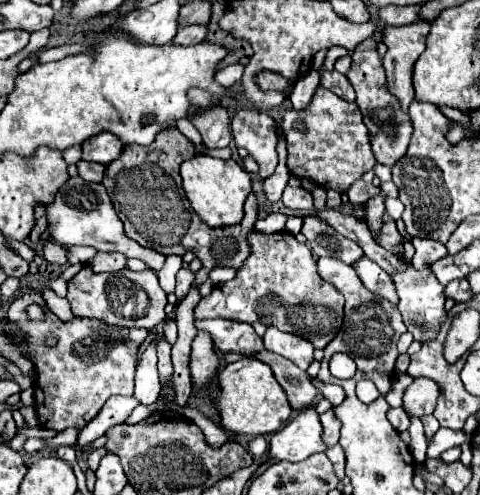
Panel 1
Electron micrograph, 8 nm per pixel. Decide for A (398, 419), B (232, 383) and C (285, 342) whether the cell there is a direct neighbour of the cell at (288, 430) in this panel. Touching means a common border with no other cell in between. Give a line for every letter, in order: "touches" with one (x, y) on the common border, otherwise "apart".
A: apart
B: touches (281, 427)
C: apart

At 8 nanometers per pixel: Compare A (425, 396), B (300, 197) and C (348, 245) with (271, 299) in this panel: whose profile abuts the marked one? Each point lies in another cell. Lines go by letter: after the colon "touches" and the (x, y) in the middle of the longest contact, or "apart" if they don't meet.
A: apart
B: apart
C: touches (310, 249)

